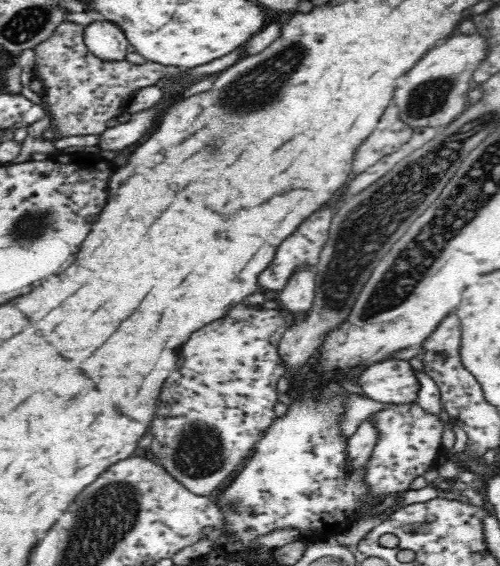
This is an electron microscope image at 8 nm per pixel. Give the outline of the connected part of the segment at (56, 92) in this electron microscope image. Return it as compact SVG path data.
M66 22L59 25L57 31L53 31L53 35L41 43L41 47L37 46L34 49L34 58L36 63L34 67L35 78L44 83L46 101L56 118L51 121L51 125L54 127L49 127L45 133L45 137L53 142L61 137L102 135L108 128L108 123L124 112L127 101L135 92L155 84L159 77L169 76L173 71L177 71L175 67L157 65L157 63L148 60L143 65L131 64L126 59L123 61L103 61L88 50L84 42L84 27Z

